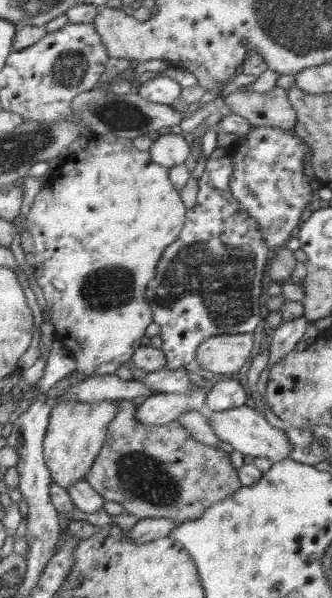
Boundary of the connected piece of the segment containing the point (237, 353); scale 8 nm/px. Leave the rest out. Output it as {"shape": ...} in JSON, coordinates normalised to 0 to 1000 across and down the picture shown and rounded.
{"shape":[[[678,559],[620,567],[599,587],[605,614],[657,625],[714,627],[768,594],[768,560]]]}

